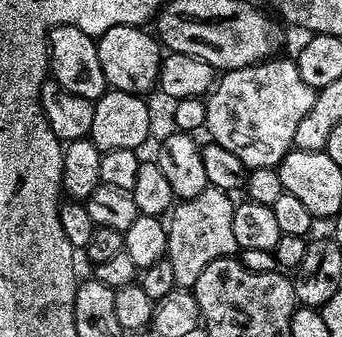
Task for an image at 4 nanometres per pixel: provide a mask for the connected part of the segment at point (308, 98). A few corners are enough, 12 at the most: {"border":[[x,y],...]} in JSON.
{"border":[[293,58],[225,72],[209,138],[277,168],[315,99]]}

